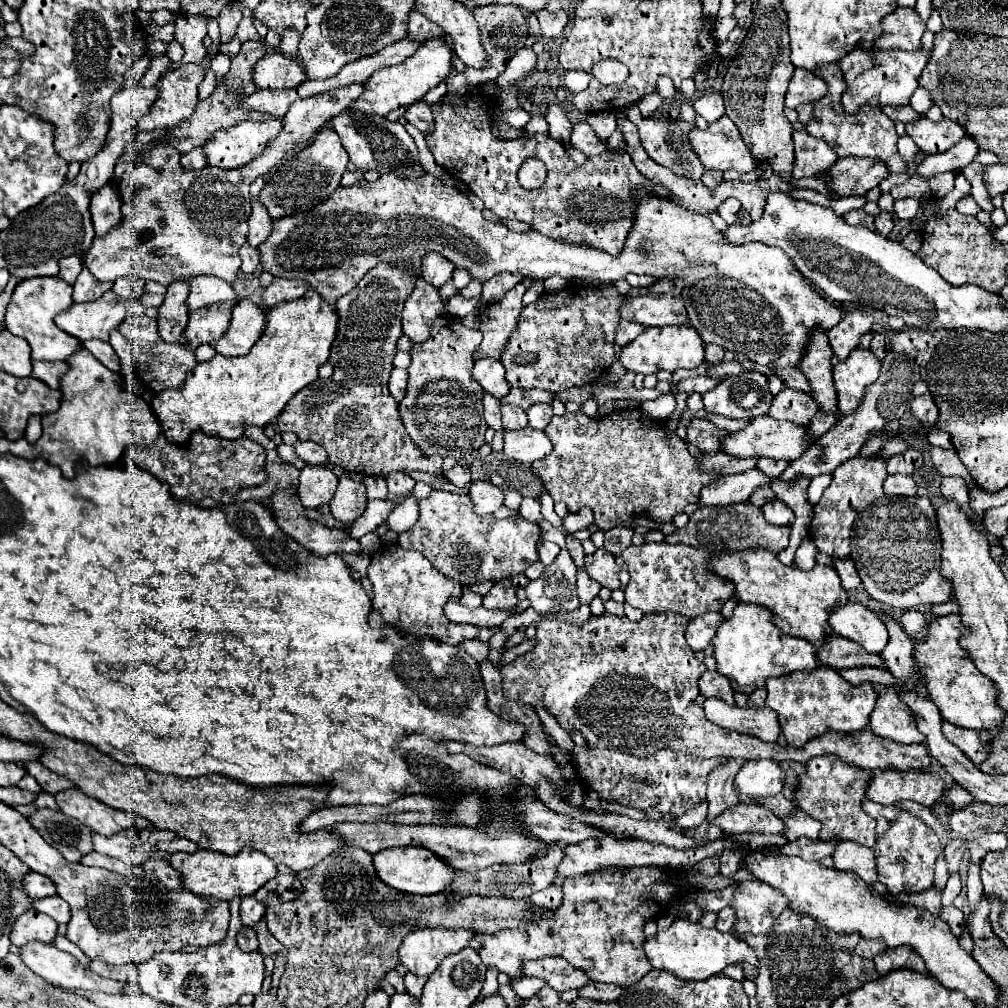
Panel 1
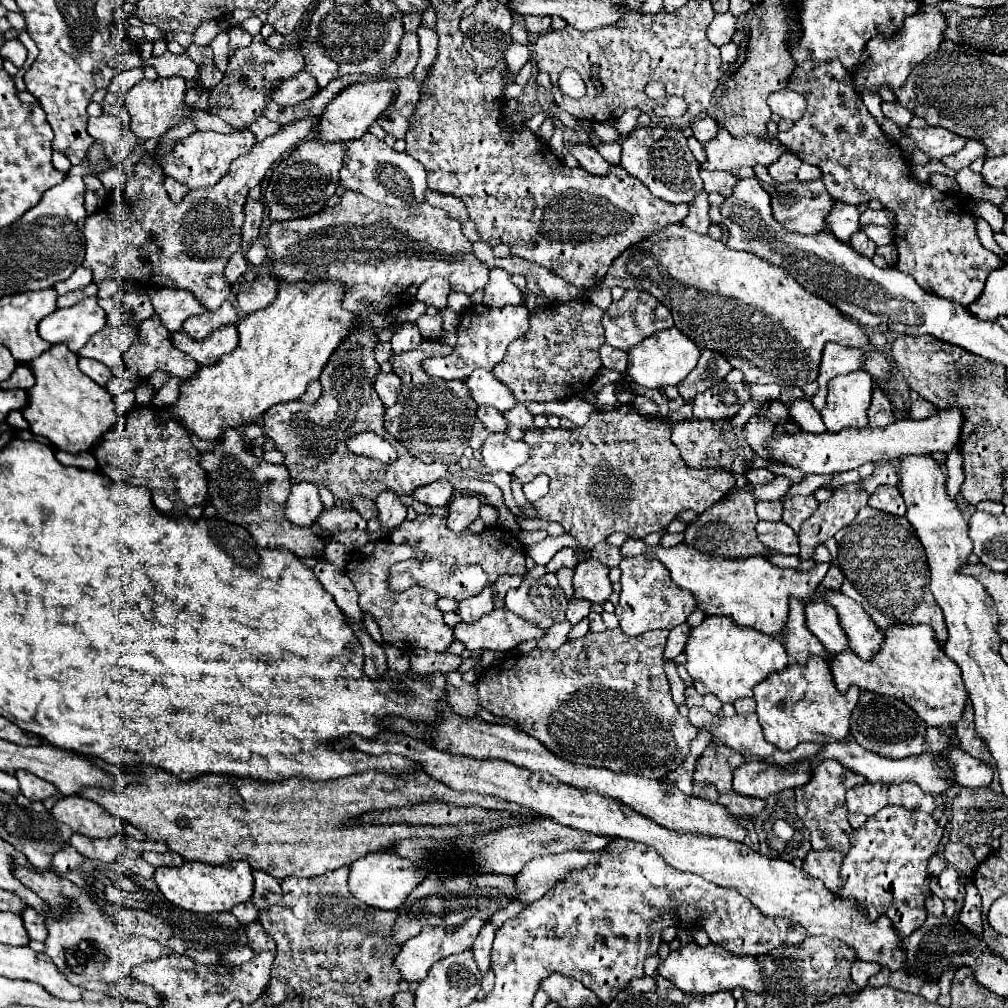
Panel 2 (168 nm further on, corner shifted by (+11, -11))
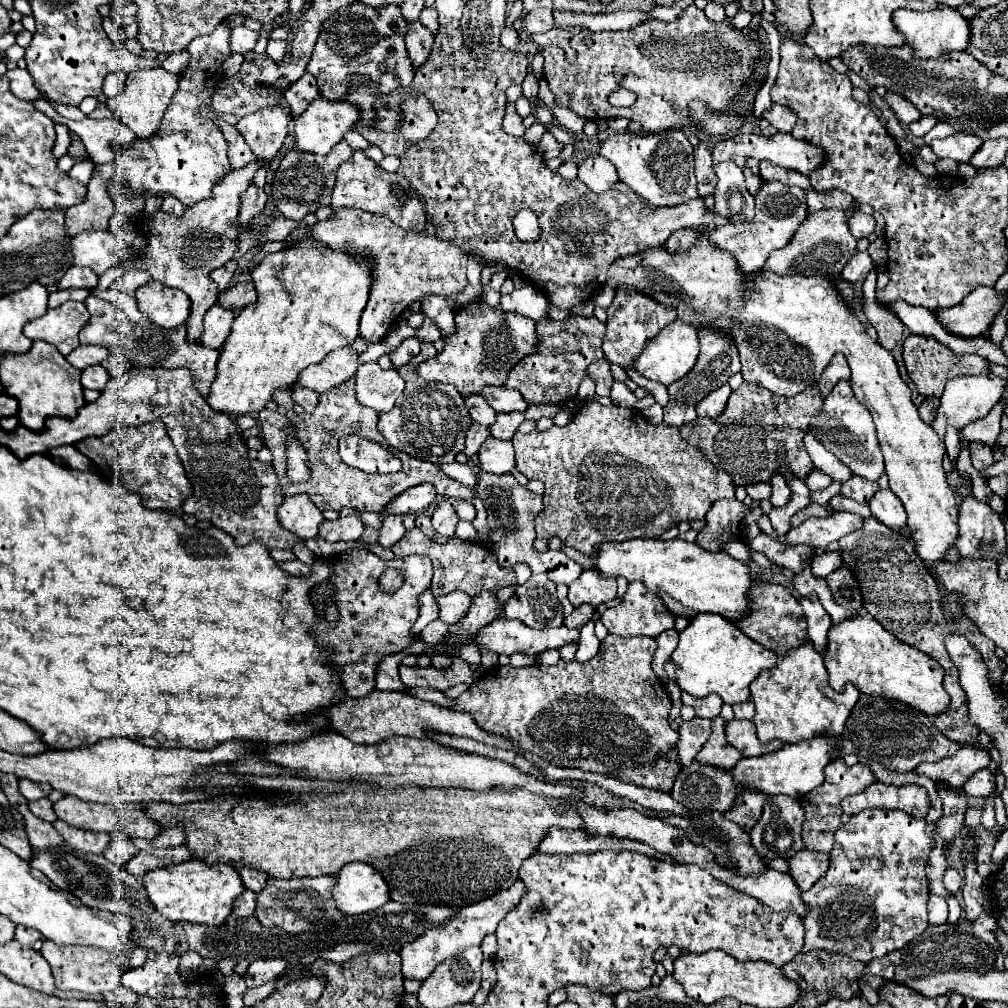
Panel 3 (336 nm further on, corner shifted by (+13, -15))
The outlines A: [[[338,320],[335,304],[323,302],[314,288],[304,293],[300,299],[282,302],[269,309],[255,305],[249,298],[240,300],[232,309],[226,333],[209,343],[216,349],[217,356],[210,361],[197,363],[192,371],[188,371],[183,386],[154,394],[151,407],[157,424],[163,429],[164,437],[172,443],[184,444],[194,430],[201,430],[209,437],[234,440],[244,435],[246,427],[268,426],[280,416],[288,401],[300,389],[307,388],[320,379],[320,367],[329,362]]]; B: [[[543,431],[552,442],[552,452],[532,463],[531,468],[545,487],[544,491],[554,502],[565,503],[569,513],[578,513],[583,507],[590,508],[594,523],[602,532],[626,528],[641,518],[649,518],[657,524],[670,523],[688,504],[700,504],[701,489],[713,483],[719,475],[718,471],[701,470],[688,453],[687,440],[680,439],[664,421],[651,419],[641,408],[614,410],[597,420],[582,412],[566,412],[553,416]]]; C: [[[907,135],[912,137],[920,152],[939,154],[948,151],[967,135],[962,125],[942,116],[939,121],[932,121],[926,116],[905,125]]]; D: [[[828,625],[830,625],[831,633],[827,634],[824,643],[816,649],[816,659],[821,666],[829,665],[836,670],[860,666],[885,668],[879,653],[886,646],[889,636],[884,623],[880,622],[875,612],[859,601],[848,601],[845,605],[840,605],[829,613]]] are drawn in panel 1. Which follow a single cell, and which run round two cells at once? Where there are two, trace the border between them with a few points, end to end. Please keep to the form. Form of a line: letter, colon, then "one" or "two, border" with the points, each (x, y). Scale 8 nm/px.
A: two, border (266, 309), (264, 312), (265, 324), (263, 330), (245, 354), (217, 355)
B: one
C: one
D: two, border (831, 632), (833, 631), (854, 640), (869, 652), (878, 654)

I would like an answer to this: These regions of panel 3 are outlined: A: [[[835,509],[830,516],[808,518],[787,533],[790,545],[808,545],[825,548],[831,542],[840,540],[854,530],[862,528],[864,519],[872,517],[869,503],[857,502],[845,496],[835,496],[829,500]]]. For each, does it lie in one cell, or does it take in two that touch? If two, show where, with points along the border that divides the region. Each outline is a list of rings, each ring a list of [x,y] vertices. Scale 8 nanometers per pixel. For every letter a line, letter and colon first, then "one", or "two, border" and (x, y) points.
A: two, border (835, 510), (848, 510), (857, 513), (863, 519)

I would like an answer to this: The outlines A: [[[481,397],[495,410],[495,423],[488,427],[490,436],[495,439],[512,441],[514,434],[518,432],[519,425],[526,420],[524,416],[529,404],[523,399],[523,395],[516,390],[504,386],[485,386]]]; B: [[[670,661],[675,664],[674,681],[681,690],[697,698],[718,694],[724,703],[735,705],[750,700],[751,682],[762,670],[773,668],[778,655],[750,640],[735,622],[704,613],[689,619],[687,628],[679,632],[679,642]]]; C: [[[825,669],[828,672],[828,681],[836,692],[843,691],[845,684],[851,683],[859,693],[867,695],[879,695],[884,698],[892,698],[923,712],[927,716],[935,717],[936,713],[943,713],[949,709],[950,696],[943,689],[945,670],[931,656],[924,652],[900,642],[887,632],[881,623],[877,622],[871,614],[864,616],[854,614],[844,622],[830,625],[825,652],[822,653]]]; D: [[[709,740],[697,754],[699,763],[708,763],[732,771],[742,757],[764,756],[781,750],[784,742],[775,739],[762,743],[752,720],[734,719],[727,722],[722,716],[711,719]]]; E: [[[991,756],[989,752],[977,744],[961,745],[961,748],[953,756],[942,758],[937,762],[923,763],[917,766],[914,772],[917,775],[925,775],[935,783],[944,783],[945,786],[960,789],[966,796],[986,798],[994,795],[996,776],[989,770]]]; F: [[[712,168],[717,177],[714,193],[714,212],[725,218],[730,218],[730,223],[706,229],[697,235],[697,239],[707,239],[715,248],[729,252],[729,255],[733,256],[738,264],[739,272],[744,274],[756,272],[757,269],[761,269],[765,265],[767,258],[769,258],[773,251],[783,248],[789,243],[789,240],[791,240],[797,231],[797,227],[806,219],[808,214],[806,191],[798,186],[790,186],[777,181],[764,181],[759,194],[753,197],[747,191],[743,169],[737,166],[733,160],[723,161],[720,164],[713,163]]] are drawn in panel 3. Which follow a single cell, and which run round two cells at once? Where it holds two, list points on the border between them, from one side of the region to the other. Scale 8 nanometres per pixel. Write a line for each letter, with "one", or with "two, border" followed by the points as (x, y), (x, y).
A: two, border (496, 413), (516, 410), (523, 413)
B: one
C: one
D: two, border (727, 722), (724, 730), (725, 737), (742, 756)
E: two, border (988, 769), (979, 769), (962, 786), (961, 790)
F: two, border (754, 197), (752, 218), (730, 223)

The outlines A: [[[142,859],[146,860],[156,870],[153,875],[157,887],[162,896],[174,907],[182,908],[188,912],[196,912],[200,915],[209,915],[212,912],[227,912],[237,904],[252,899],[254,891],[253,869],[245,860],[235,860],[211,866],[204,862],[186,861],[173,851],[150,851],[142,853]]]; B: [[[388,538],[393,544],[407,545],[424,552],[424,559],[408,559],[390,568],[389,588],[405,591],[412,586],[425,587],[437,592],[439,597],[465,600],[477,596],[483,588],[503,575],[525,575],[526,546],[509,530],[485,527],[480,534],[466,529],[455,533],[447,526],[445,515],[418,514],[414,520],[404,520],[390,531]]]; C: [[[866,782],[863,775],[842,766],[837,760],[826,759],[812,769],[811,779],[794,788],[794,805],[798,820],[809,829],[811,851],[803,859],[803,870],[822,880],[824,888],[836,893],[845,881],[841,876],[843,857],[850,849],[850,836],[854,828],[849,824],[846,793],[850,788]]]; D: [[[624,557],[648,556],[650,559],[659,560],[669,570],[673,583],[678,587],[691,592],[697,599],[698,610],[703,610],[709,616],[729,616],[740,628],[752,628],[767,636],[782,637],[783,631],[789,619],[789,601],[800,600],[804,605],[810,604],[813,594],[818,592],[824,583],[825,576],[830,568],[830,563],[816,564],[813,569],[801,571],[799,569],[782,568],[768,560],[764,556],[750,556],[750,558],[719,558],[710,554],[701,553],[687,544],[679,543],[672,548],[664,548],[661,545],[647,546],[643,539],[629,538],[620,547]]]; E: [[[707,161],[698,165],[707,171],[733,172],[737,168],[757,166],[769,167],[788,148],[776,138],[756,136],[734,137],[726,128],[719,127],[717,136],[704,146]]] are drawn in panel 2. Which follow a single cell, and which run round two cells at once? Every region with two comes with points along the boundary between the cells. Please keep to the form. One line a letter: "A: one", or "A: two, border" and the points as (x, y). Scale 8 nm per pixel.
A: two, border (186, 861), (179, 866), (159, 866), (155, 868)
B: one
C: two, border (812, 849), (835, 849), (843, 854)
D: one
E: one

